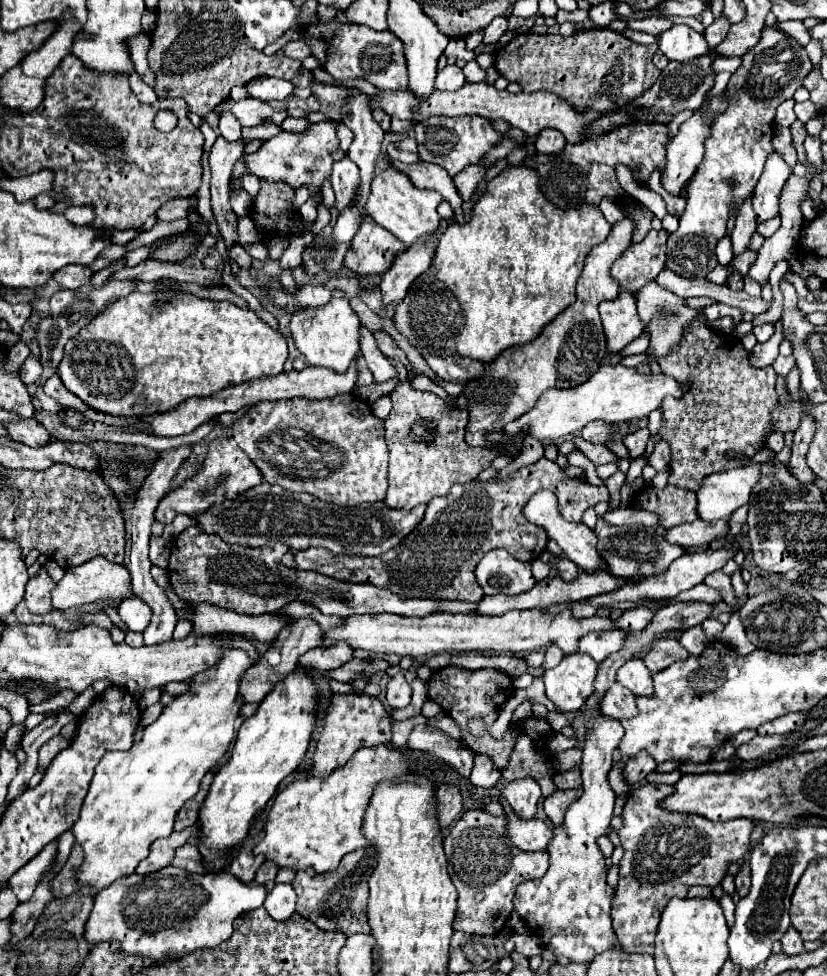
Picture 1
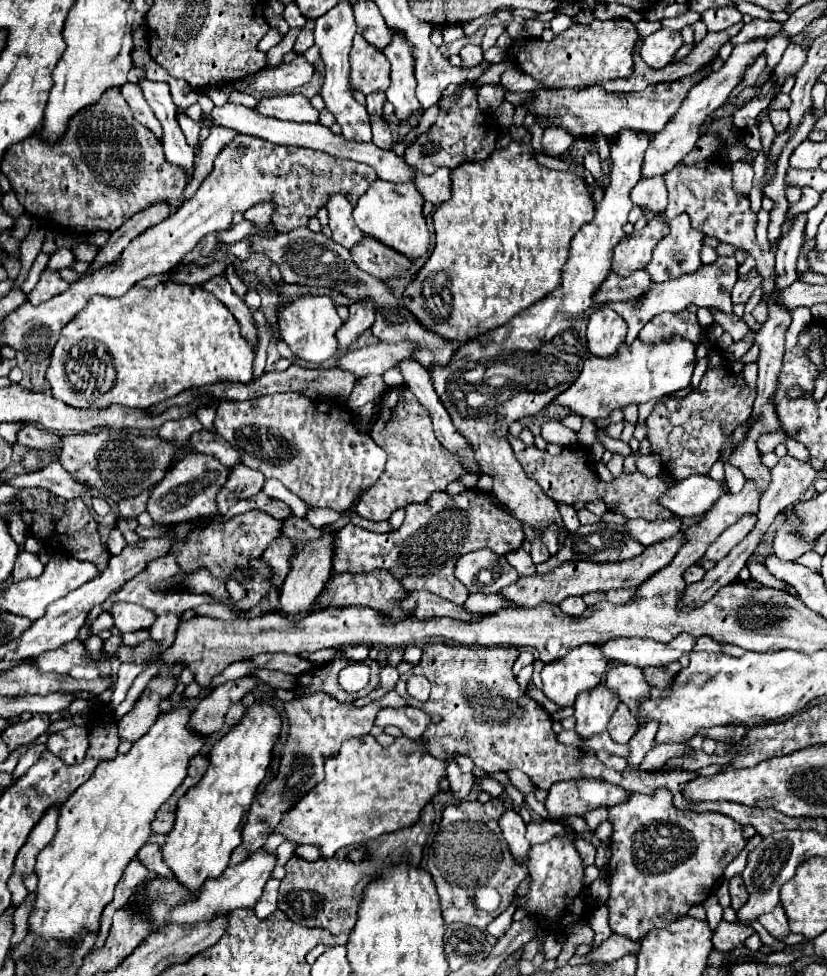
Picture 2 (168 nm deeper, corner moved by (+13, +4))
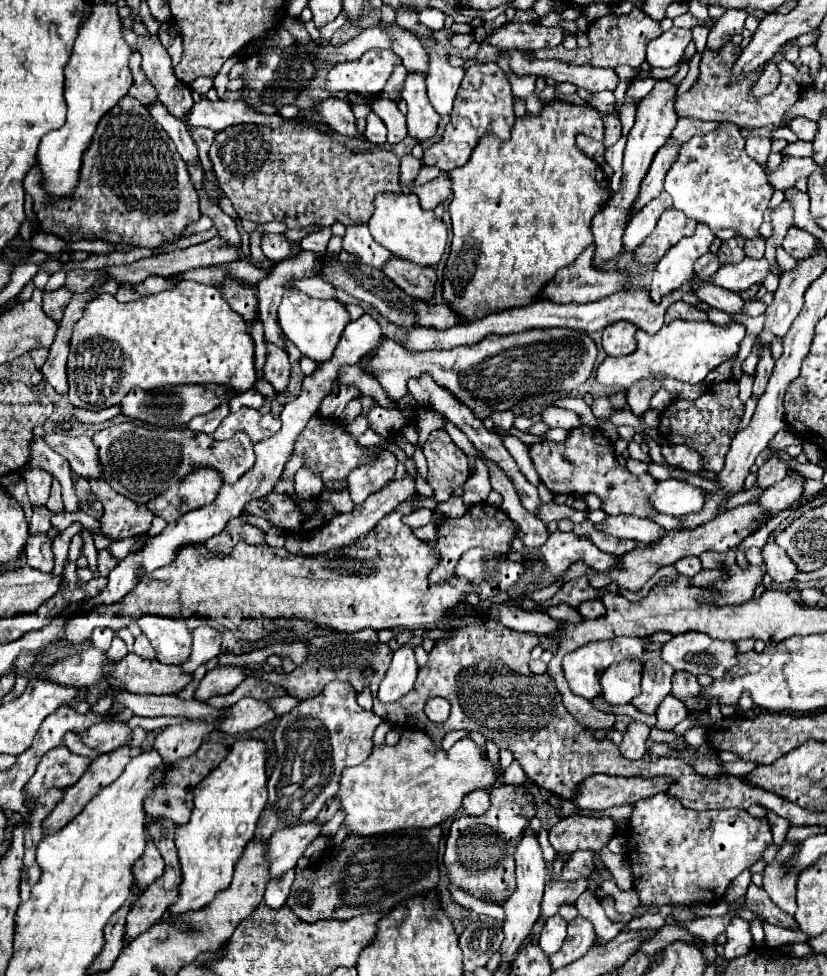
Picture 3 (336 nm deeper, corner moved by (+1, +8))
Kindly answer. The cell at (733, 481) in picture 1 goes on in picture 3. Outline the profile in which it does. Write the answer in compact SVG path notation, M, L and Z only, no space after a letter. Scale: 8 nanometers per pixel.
M668 478L660 480L654 494L648 498L652 508L660 514L668 516L684 516L690 512L698 512L704 504L704 490L690 486L686 482Z

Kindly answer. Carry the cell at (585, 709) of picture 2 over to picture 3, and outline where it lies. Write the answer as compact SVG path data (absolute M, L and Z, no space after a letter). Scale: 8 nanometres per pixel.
M624 660L612 664L602 676L602 698L608 704L630 704L634 696L640 694L642 662Z

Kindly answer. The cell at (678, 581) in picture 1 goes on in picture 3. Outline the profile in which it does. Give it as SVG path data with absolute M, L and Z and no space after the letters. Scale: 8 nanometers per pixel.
M786 476L784 480L772 484L760 498L760 504L768 508L768 512L778 514L786 506L790 506L794 500L798 500L804 492L804 480L796 480L792 476Z

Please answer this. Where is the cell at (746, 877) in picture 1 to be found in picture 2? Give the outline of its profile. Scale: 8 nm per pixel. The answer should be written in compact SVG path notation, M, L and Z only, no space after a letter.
M738 874L738 876L734 876L734 878L730 878L730 896L732 896L732 908L736 910L736 908L740 908L740 904L744 904L744 896L746 896L746 892L744 892L744 882L742 882L742 876Z

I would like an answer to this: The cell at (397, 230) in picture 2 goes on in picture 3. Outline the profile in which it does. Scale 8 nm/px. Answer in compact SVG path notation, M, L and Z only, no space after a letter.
M380 194L374 200L376 210L368 222L370 234L376 242L388 248L396 258L408 260L420 266L436 266L446 250L448 230L442 220L434 216L434 212L422 210L416 194Z

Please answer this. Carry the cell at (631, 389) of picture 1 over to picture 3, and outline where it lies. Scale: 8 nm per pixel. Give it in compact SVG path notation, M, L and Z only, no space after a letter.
M674 320L662 326L658 334L646 334L638 330L636 352L622 358L606 358L596 370L596 380L602 386L622 386L624 390L628 390L640 378L650 378L650 376L668 376L680 382L698 384L708 376L708 372L712 372L726 360L736 358L740 350L740 342L744 340L744 334L746 334L744 324L734 320L726 326L718 326L708 320L704 322Z

